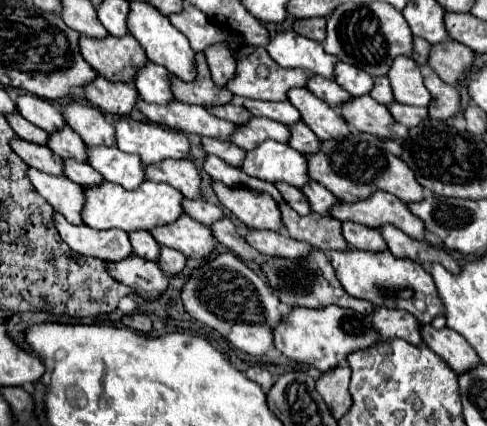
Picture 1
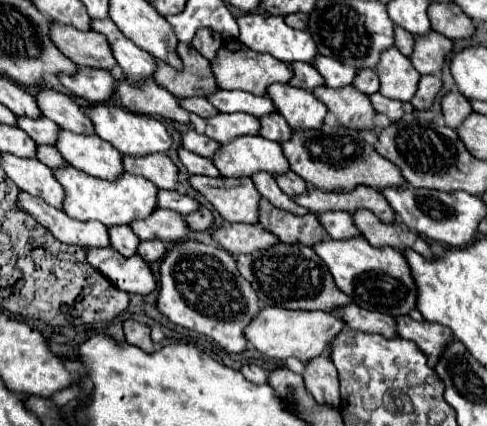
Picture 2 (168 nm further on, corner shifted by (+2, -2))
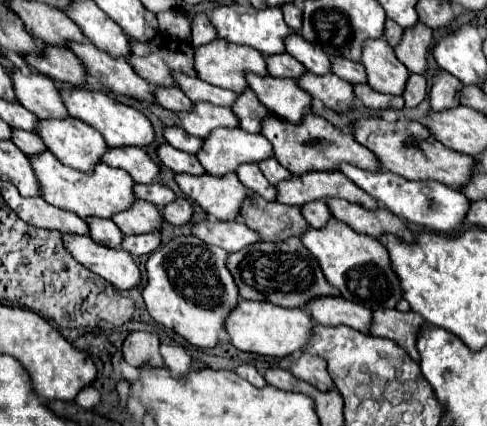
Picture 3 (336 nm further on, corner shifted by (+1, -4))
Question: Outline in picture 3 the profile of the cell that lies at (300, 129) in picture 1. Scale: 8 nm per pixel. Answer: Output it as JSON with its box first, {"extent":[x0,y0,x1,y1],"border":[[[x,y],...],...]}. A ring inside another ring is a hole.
{"extent":[235,91,269,133],"border":[[[243,91],[237,101],[235,101],[235,115],[239,119],[239,127],[249,131],[249,133],[261,133],[261,125],[265,121],[265,117],[269,117],[269,111],[259,103],[259,99],[255,97],[255,93]]]}

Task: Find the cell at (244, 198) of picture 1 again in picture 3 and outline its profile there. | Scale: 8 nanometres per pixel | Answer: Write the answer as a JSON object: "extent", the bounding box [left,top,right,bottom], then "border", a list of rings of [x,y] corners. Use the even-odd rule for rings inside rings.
{"extent":[175,173,247,221],"border":[[[227,173],[223,177],[215,175],[175,175],[181,191],[191,197],[197,205],[201,205],[209,215],[217,217],[219,221],[233,221],[239,217],[239,205],[247,197],[247,187],[239,183],[235,173]]]}

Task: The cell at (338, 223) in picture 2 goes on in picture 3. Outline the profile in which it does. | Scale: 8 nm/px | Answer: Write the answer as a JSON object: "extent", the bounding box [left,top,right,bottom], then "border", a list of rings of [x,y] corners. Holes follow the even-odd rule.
{"extent":[301,201,333,229],"border":[[[311,201],[301,207],[301,213],[307,219],[307,223],[315,229],[323,229],[333,219],[331,209],[327,207],[325,201]]]}

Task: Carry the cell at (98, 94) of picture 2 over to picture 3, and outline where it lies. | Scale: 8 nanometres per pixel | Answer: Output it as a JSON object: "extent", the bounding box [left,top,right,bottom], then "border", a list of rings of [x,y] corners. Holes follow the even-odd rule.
{"extent":[25,45,87,87],"border":[[[45,45],[43,49],[43,55],[27,55],[25,61],[49,79],[69,83],[71,87],[83,87],[87,83],[87,71],[83,67],[83,61],[77,59],[73,51],[51,45]]]}

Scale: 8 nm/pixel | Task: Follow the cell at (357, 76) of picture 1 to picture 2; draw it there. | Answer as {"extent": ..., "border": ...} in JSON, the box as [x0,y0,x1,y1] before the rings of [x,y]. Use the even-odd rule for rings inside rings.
{"extent":[314,55,356,87],"border":[[[316,55],[314,67],[324,77],[324,83],[328,87],[344,87],[344,85],[350,85],[354,81],[354,73],[356,73],[354,67],[344,65],[344,63],[340,63],[340,61],[332,59],[332,57],[326,57],[326,55]]]}

